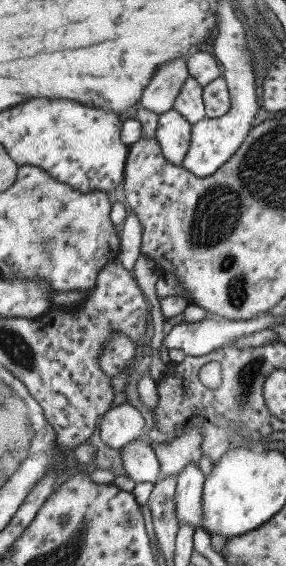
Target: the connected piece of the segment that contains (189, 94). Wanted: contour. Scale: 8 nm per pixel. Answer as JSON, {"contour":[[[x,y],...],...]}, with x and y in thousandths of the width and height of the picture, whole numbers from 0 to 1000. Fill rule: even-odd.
{"contour":[[[657,133],[640,143],[626,164],[605,175],[598,193],[619,194],[668,219],[720,212],[703,164],[706,152],[668,133]]]}

